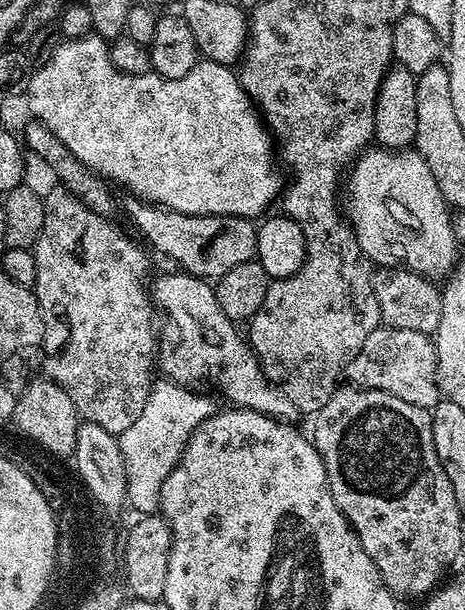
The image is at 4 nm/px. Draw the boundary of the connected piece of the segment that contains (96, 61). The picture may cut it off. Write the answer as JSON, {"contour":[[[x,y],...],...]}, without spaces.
{"contour":[[[92,33],[83,39],[69,39],[60,42],[50,59],[32,74],[25,92],[26,99],[28,105],[31,106],[32,113],[30,114],[46,125],[60,139],[61,143],[69,149],[69,152],[77,157],[78,161],[87,166],[91,172],[110,181],[112,184],[120,183],[121,186],[128,187],[129,190],[127,191],[132,196],[138,196],[148,203],[168,207],[169,210],[187,215],[230,215],[254,220],[255,215],[260,214],[259,216],[262,216],[264,214],[262,211],[274,199],[276,202],[280,198],[280,168],[278,166],[276,166],[277,168],[274,167],[277,159],[273,154],[272,136],[269,134],[262,118],[256,114],[255,104],[251,102],[251,99],[245,93],[245,89],[239,83],[238,74],[226,63],[215,63],[212,59],[200,58],[199,62],[193,65],[193,69],[189,73],[185,73],[185,77],[177,77],[176,79],[162,79],[160,75],[154,73],[126,75],[111,64],[108,40]]]}

